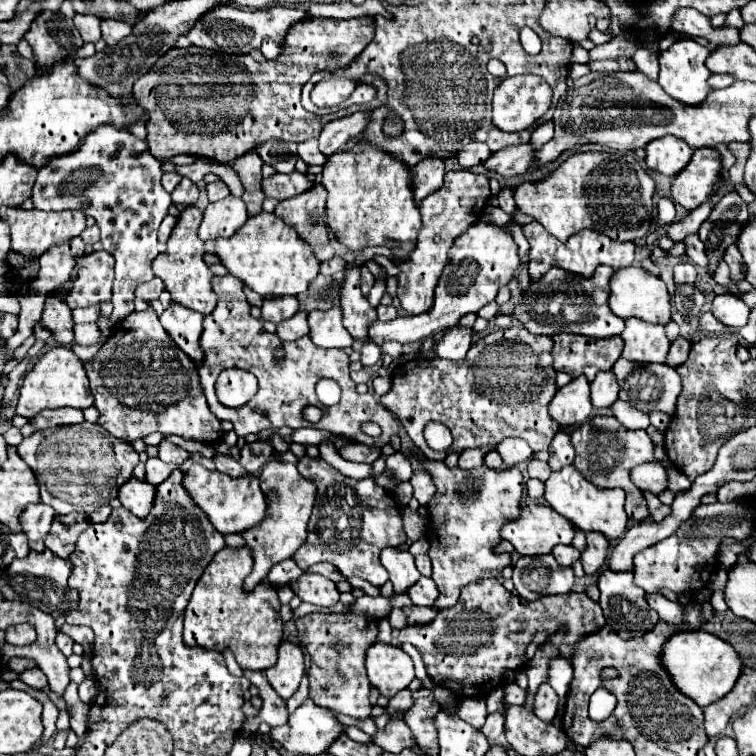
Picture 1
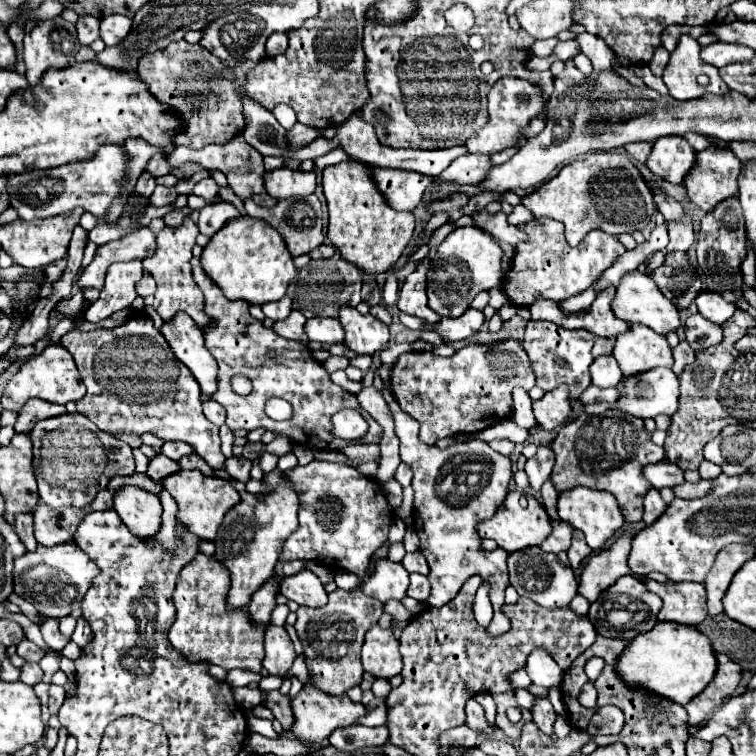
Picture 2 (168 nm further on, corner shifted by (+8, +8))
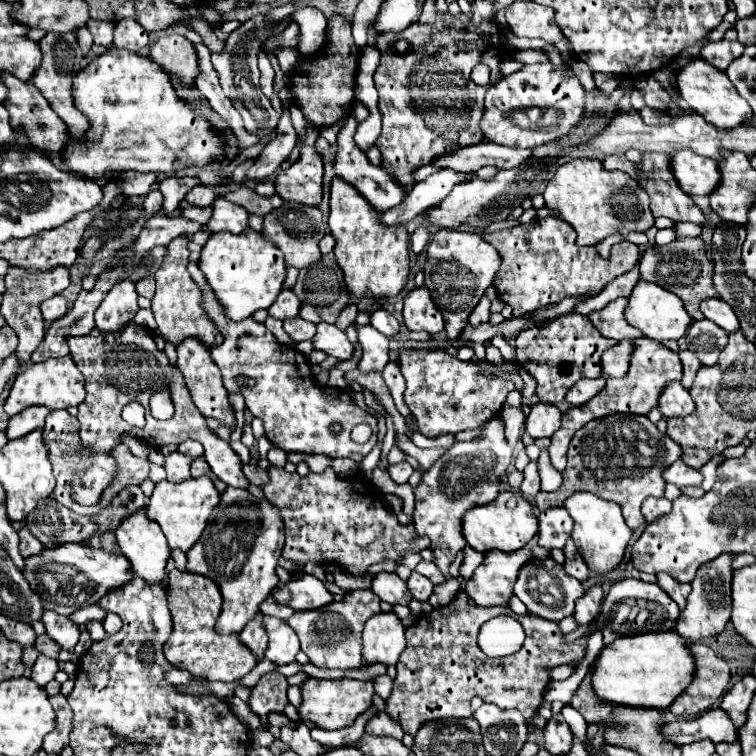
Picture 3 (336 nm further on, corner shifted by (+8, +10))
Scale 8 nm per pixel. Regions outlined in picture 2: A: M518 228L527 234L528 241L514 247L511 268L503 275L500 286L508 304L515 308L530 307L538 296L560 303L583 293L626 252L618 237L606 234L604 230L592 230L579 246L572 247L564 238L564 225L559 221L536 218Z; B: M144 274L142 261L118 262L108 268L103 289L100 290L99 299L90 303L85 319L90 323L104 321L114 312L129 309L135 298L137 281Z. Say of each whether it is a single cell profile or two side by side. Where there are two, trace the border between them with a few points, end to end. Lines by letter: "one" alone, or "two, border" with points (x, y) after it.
A: one
B: one

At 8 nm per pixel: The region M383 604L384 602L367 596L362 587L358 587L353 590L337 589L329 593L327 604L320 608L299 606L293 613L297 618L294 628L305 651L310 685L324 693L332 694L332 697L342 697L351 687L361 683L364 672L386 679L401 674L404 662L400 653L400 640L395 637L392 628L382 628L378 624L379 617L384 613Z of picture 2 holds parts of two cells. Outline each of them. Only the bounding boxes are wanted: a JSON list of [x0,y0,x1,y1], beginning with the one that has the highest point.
[[294,587,384,697],[362,624,404,679]]

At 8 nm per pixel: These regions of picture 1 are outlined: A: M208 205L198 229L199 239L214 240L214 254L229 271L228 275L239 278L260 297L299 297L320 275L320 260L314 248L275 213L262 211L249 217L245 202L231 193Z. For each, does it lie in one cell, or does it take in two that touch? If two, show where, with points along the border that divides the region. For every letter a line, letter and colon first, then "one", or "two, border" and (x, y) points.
A: two, border (250, 217), (232, 234), (220, 236), (214, 240)

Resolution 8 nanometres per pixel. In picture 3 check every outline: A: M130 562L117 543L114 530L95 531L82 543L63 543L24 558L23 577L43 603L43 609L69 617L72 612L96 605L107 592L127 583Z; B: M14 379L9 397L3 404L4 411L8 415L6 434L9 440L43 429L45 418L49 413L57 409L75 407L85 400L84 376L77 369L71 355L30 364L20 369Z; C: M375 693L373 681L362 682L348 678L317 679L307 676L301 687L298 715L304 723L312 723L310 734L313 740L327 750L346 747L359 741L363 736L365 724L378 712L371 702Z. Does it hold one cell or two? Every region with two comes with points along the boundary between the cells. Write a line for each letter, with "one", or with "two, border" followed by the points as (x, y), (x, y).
A: two, border (82, 542), (84, 546), (90, 547), (93, 550), (111, 551), (121, 554)
B: two, border (51, 411), (42, 404), (34, 404), (8, 417)
C: two, border (372, 705), (352, 723), (337, 730), (313, 726)

